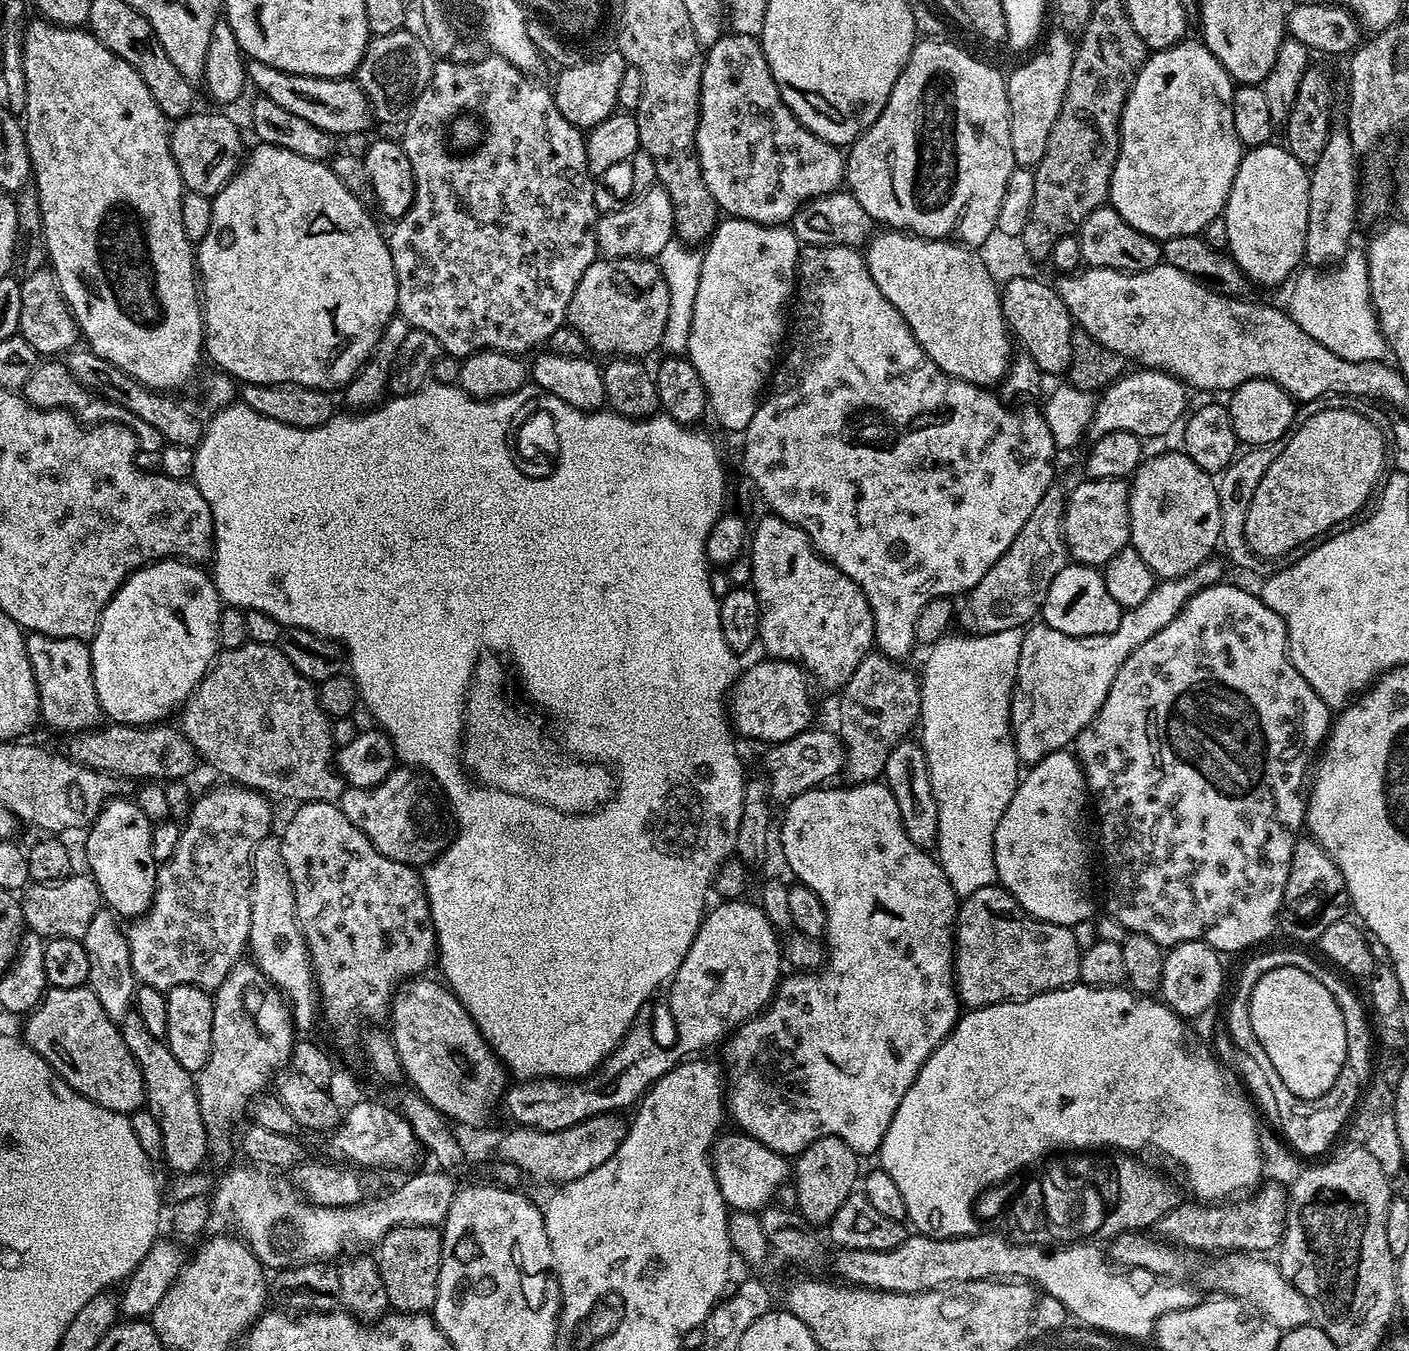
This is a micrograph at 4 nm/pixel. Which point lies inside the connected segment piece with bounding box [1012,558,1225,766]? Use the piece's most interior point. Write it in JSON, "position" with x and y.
{"position":[1062,680]}

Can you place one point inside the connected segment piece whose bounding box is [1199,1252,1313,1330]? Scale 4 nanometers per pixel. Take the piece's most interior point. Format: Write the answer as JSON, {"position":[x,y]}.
{"position":[1243,1276]}

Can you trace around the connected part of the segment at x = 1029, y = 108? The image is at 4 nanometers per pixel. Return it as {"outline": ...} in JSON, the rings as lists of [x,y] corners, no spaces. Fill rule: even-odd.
{"outline":[[[1056,30],[1037,56],[1030,57],[1025,64],[1020,64],[1012,73],[1007,73],[1010,146],[1019,167],[1032,168],[1042,162],[1042,154],[1046,154],[1050,130],[1054,130],[1058,110],[1062,110],[1062,98],[1066,94],[1070,78],[1073,51],[1073,37],[1063,30]]]}

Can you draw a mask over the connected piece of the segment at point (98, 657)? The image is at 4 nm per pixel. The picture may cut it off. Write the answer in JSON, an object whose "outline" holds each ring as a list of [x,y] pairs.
{"outline":[[[175,558],[170,560],[157,560],[154,564],[145,564],[136,572],[128,577],[126,583],[114,594],[114,598],[106,606],[106,610],[100,615],[100,625],[96,628],[96,635],[90,641],[92,649],[92,673],[94,674],[94,686],[96,687],[96,697],[100,703],[101,713],[109,721],[118,724],[139,724],[147,726],[159,724],[169,719],[168,715],[179,713],[184,707],[188,697],[196,691],[196,685],[200,679],[206,675],[212,667],[217,655],[220,639],[218,638],[218,618],[222,601],[216,592],[216,582],[212,579],[203,567],[197,566],[192,562],[185,562]]]}

